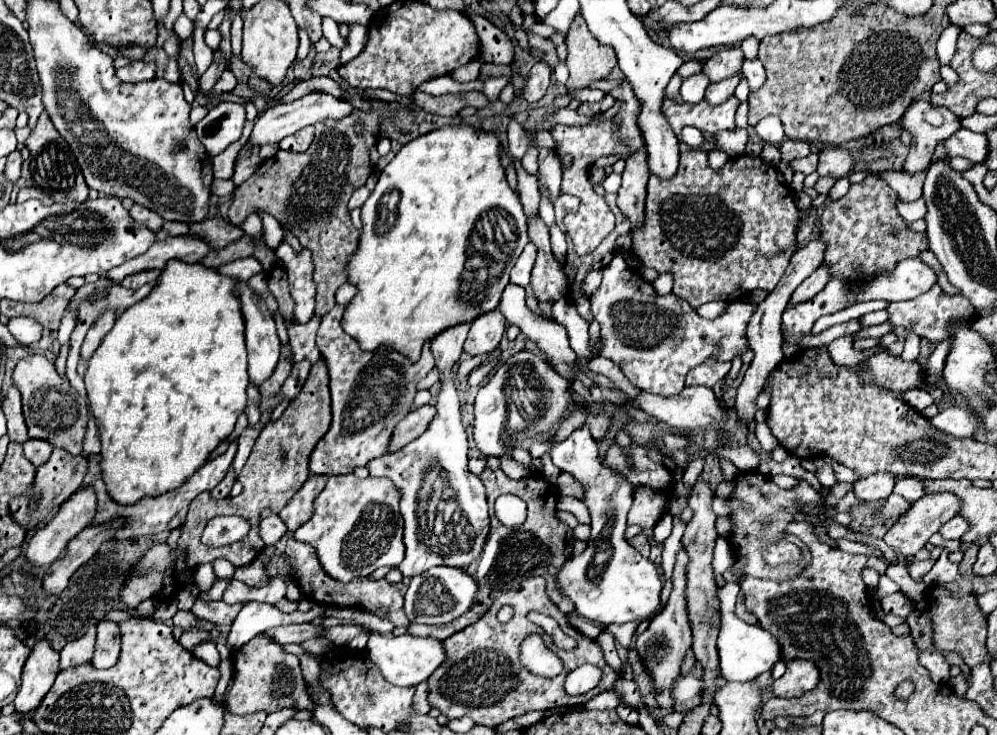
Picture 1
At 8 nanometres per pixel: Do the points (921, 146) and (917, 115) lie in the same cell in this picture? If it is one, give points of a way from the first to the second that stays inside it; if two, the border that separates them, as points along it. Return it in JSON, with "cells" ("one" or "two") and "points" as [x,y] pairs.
{"cells":"one","points":[[920,131]]}

